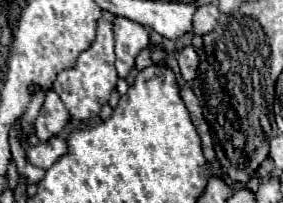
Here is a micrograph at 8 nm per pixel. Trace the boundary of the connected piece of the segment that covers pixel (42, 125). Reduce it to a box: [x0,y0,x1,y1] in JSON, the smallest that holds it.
[35,90,67,142]

